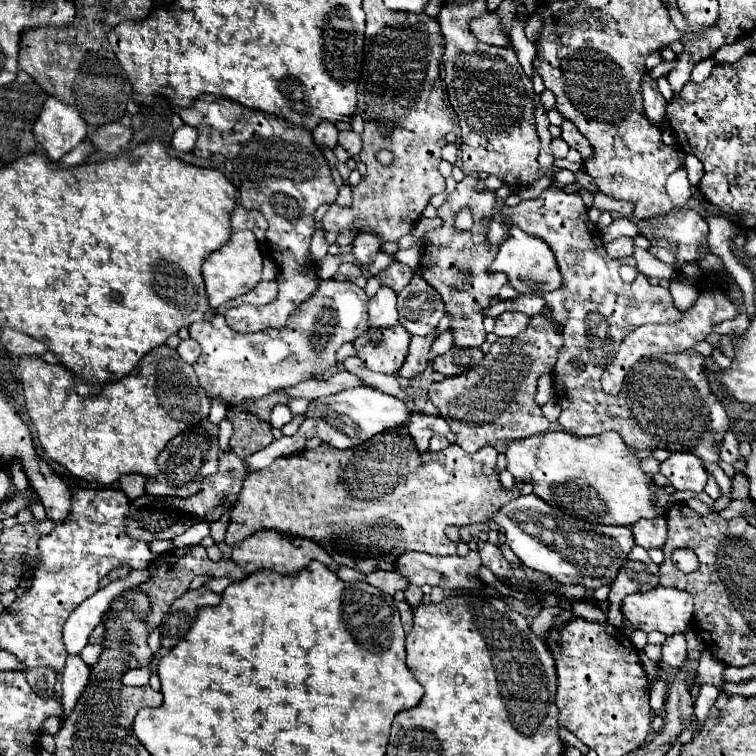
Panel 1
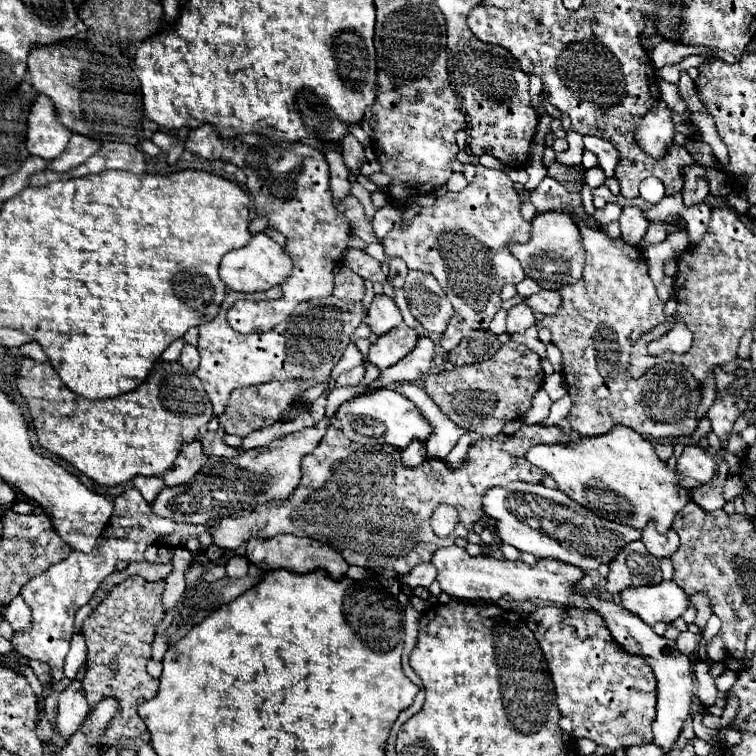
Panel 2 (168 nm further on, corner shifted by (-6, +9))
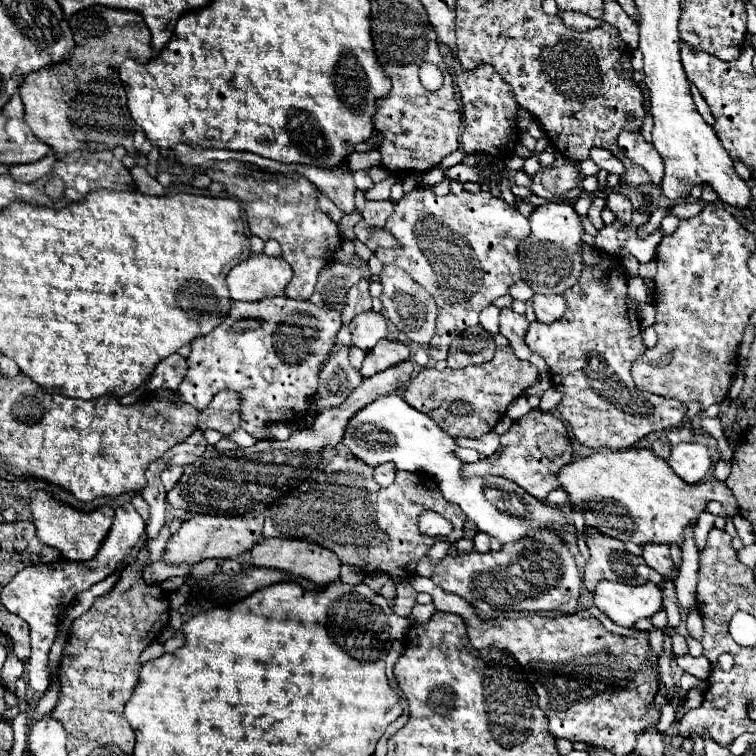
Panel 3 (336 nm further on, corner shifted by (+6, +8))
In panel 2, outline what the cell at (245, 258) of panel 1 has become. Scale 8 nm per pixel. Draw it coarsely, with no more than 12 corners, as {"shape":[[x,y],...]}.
{"shape":[[264,233],[230,251],[220,277],[232,291],[282,285],[292,259]]}

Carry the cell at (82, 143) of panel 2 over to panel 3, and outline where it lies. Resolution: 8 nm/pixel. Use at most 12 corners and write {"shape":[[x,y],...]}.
{"shape":[[50,152],[38,162],[10,166],[18,182],[36,182],[46,178],[56,164]]}

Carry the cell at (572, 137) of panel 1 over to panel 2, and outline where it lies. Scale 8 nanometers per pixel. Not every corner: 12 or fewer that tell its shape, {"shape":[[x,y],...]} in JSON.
{"shape":[[584,137],[606,177],[614,177],[618,149],[604,139]]}

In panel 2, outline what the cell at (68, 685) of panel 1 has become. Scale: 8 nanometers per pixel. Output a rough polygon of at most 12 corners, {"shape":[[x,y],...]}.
{"shape":[[80,681],[58,703],[54,731],[68,741],[88,715]]}

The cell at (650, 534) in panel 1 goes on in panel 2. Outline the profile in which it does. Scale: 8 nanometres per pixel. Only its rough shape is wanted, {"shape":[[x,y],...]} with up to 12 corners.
{"shape":[[650,523],[642,541],[654,557],[672,557],[680,546],[674,531],[660,535]]}

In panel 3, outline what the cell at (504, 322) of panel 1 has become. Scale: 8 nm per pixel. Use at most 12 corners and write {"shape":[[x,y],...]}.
{"shape":[[510,308],[500,310],[500,334],[518,358],[530,358],[524,344],[528,320]]}

